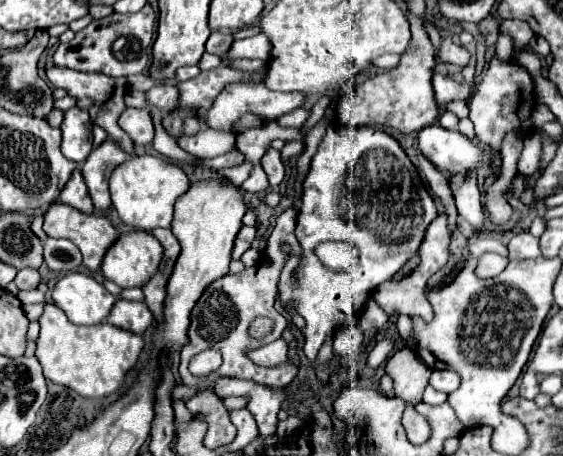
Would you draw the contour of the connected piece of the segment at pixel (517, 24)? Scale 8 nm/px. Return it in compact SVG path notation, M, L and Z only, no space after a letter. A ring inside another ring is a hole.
M504 20L500 24L500 32L506 32L506 34L510 34L514 38L514 44L516 44L514 52L522 50L530 42L530 38L534 36L530 26L526 22L522 22L522 20Z

